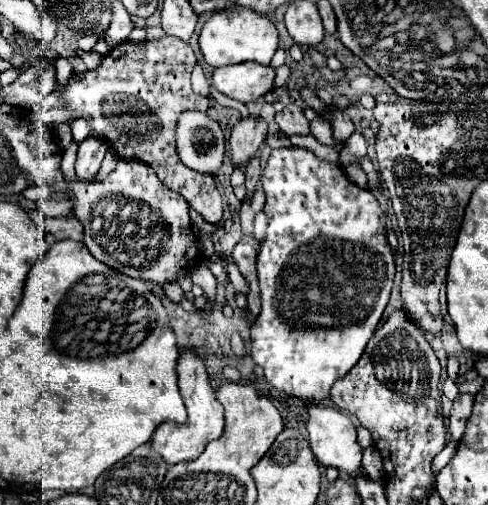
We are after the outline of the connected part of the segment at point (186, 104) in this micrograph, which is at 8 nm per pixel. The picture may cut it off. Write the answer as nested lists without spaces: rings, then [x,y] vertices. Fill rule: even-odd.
[[[163,37],[157,41],[145,41],[145,43],[121,43],[115,49],[111,49],[101,65],[93,71],[85,73],[73,73],[67,89],[63,93],[53,91],[47,95],[39,107],[35,109],[35,117],[49,127],[57,127],[61,123],[67,123],[71,119],[77,119],[87,115],[91,119],[93,131],[107,141],[109,149],[115,151],[119,159],[135,159],[141,161],[157,173],[159,181],[165,183],[169,189],[177,191],[179,195],[185,197],[185,201],[207,221],[207,223],[221,223],[223,215],[223,205],[221,205],[221,193],[217,191],[215,177],[209,173],[199,173],[189,169],[177,155],[177,141],[175,141],[175,129],[179,115],[183,111],[209,111],[209,97],[197,95],[191,89],[191,71],[195,67],[197,59],[189,43],[177,39],[177,37]]]

